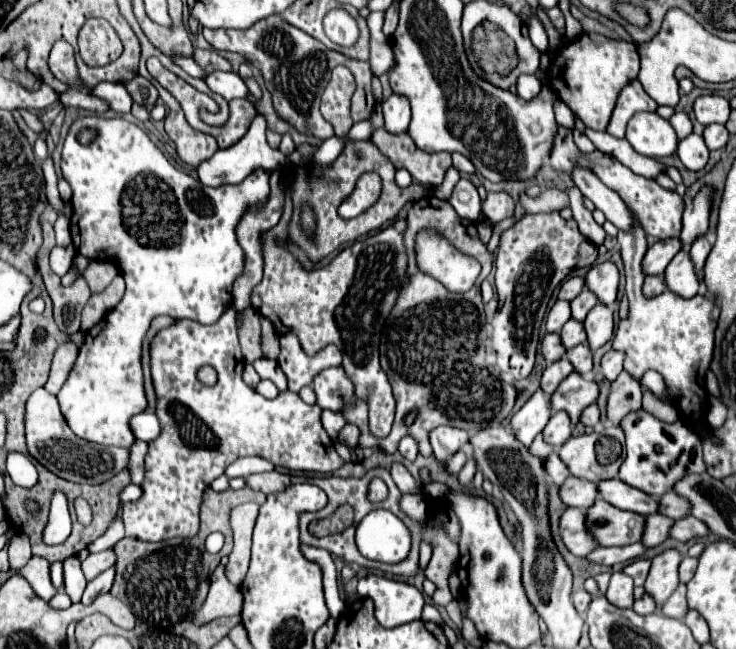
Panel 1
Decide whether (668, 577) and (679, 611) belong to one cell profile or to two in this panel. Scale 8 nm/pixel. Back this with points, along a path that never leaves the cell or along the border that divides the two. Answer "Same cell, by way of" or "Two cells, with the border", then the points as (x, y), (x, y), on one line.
Two cells, with the border (661, 613), (664, 604), (668, 601), (668, 598), (672, 597), (672, 594), (678, 589), (678, 586), (681, 583)

